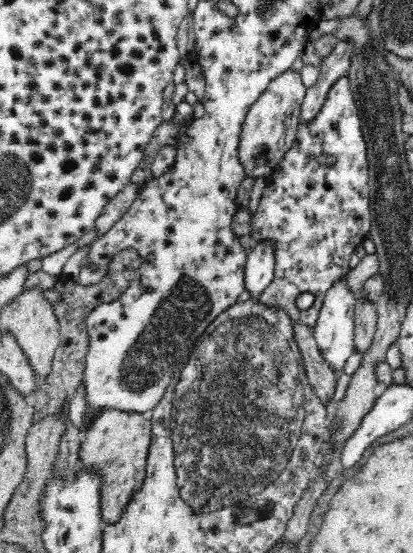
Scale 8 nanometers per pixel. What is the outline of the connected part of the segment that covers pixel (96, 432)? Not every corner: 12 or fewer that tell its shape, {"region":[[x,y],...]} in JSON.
{"region":[[109,409],[86,429],[79,475],[118,523],[146,475],[150,417]]}

